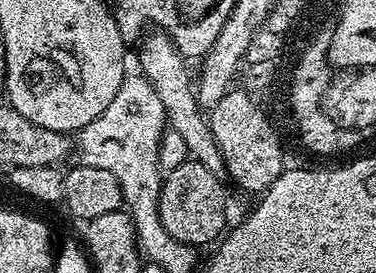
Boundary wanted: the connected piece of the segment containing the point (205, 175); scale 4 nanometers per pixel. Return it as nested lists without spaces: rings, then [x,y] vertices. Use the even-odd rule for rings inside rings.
[[[193,161],[176,165],[176,169],[165,172],[162,181],[160,225],[164,225],[170,236],[181,243],[199,245],[198,243],[211,242],[210,244],[213,244],[228,227],[226,191],[222,186],[224,186],[223,180],[215,177],[208,169],[204,169],[204,165]]]

